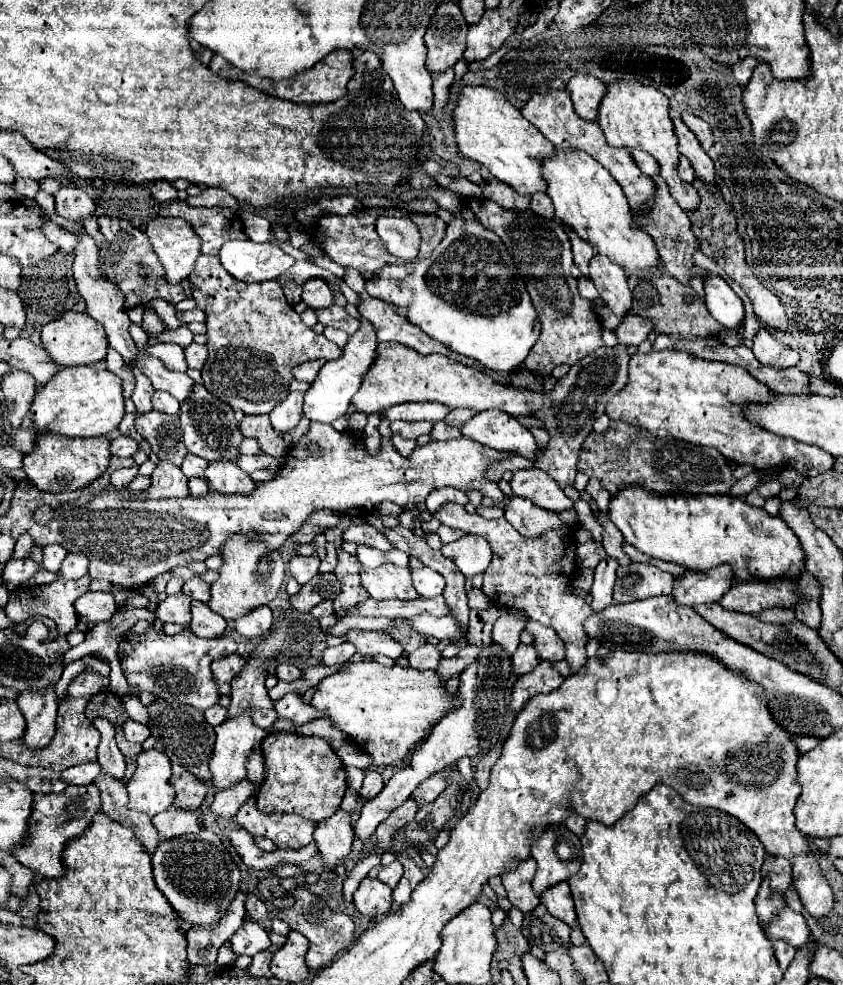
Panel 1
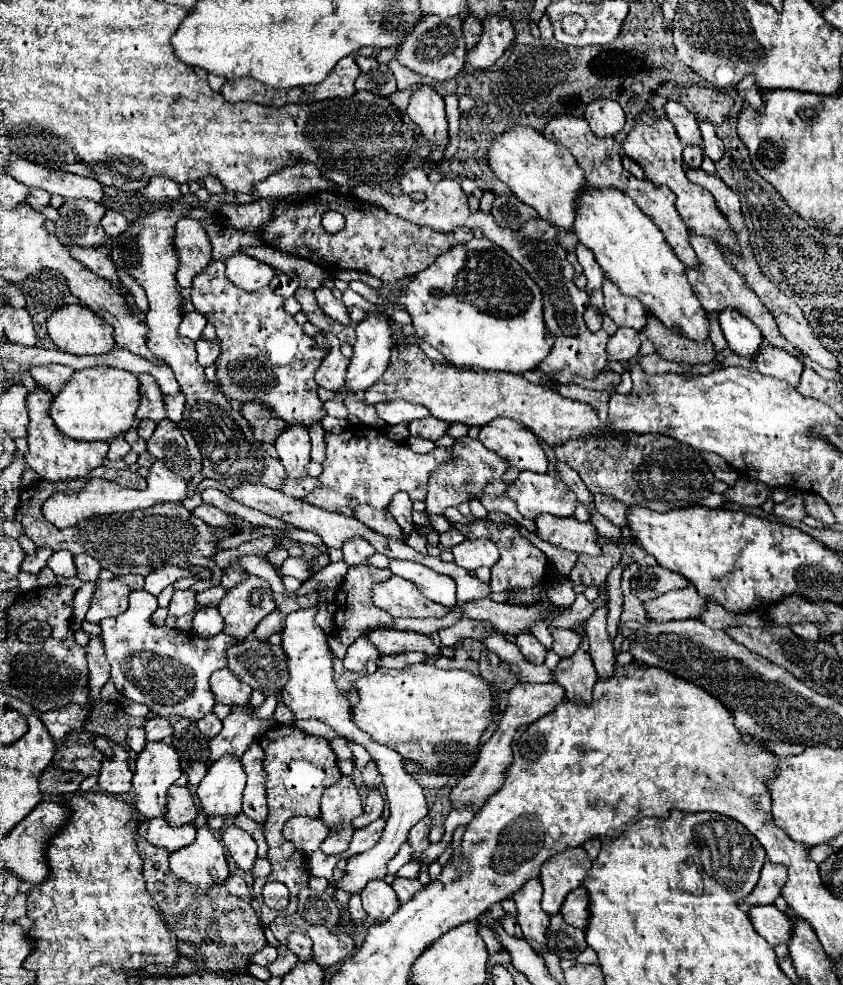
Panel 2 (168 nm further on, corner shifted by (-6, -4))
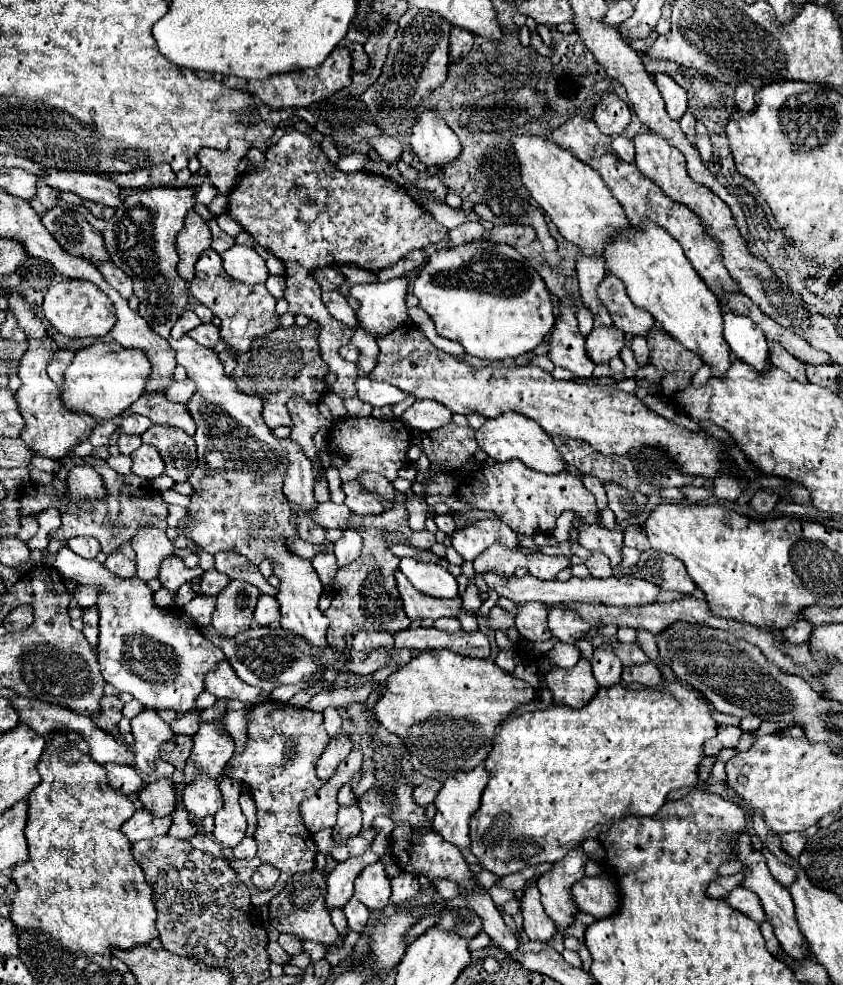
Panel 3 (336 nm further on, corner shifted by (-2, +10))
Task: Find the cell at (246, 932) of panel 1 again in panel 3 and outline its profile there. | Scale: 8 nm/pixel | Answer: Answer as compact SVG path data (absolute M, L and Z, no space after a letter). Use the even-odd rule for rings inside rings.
M268 942L268 946L266 946L266 950L268 950L268 954L270 954L270 960L272 962L278 962L278 964L286 964L288 960L290 960L290 956L278 946L278 942Z

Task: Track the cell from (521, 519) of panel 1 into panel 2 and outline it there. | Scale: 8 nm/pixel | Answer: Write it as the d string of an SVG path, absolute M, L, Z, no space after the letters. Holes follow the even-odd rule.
M542 514L536 520L538 536L554 546L576 554L600 556L602 548L598 544L598 532L592 522L578 522L576 518L556 518Z

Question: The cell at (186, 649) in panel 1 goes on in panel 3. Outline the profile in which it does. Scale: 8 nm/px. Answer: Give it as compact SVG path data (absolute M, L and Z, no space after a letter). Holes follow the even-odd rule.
M60 548L52 564L64 578L80 584L100 584L100 642L98 664L102 676L118 692L132 694L144 708L170 708L180 714L196 706L196 698L204 692L204 676L218 660L224 660L220 648L204 638L188 614L180 608L160 608L150 602L150 586L138 576L120 580L110 574L100 562L84 560L70 548Z

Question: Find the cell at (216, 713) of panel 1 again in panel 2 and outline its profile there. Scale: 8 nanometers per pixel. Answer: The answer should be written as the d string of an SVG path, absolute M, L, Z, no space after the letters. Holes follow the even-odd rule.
M208 714L208 716L200 718L200 720L196 722L196 726L198 726L198 730L200 730L206 738L214 738L214 736L222 730L222 720L216 718L214 714Z

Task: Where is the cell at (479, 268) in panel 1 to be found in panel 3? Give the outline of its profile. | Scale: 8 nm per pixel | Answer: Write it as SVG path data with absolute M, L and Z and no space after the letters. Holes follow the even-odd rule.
M486 238L432 252L426 264L420 268L412 292L420 300L418 308L424 308L426 314L434 320L436 332L448 340L462 344L466 354L476 358L504 360L528 354L544 342L546 334L554 326L552 296L548 294L542 276L512 246L494 244Z

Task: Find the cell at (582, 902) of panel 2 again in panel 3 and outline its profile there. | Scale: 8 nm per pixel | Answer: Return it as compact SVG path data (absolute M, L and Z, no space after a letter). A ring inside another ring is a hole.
M586 876L572 886L572 898L580 912L592 914L594 918L606 918L618 908L616 882L606 876Z

